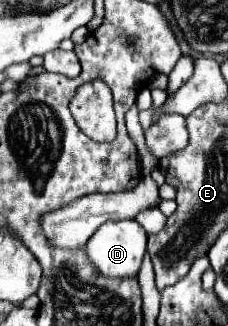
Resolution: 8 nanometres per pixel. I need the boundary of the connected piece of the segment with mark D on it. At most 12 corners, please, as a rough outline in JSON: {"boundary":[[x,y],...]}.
{"boundary":[[136,220],[106,222],[86,244],[104,276],[136,276],[146,230]]}

